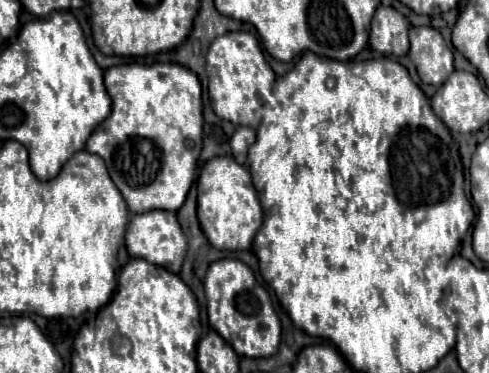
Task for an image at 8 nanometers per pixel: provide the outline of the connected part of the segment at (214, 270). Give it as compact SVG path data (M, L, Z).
M237 259L215 261L205 277L209 325L243 357L271 357L277 353L281 323L273 311L269 293L255 281L253 271Z

